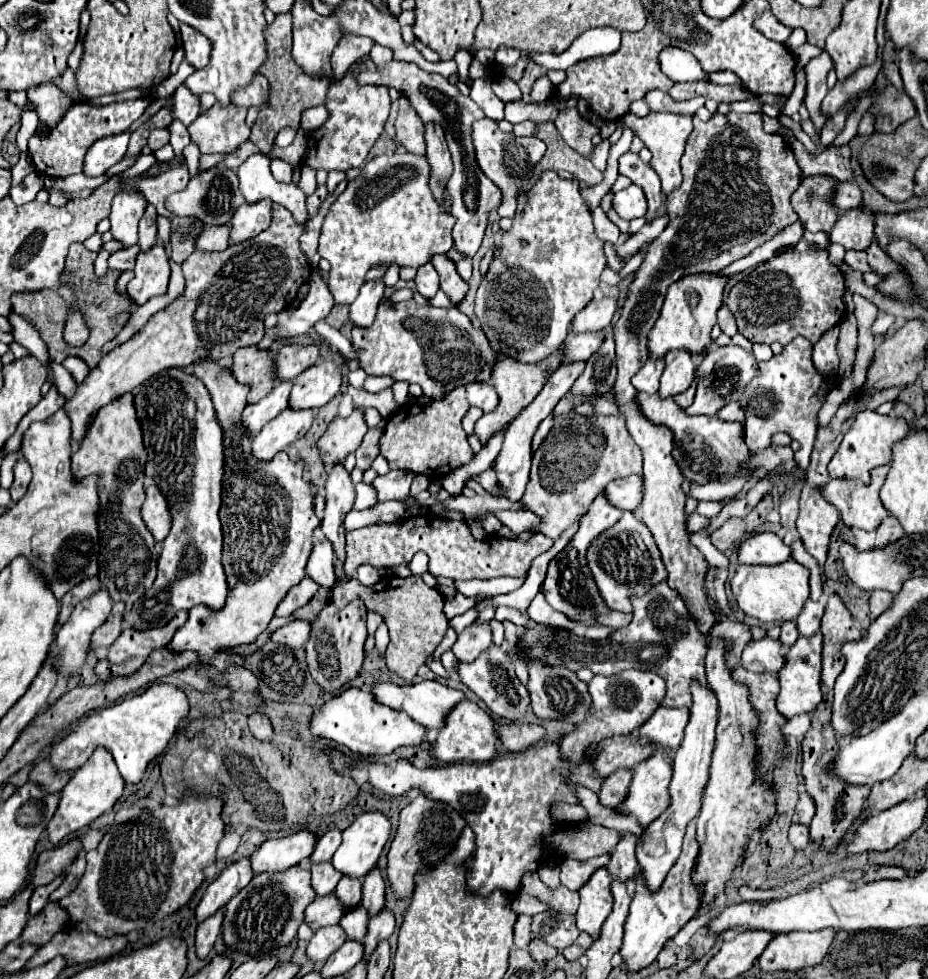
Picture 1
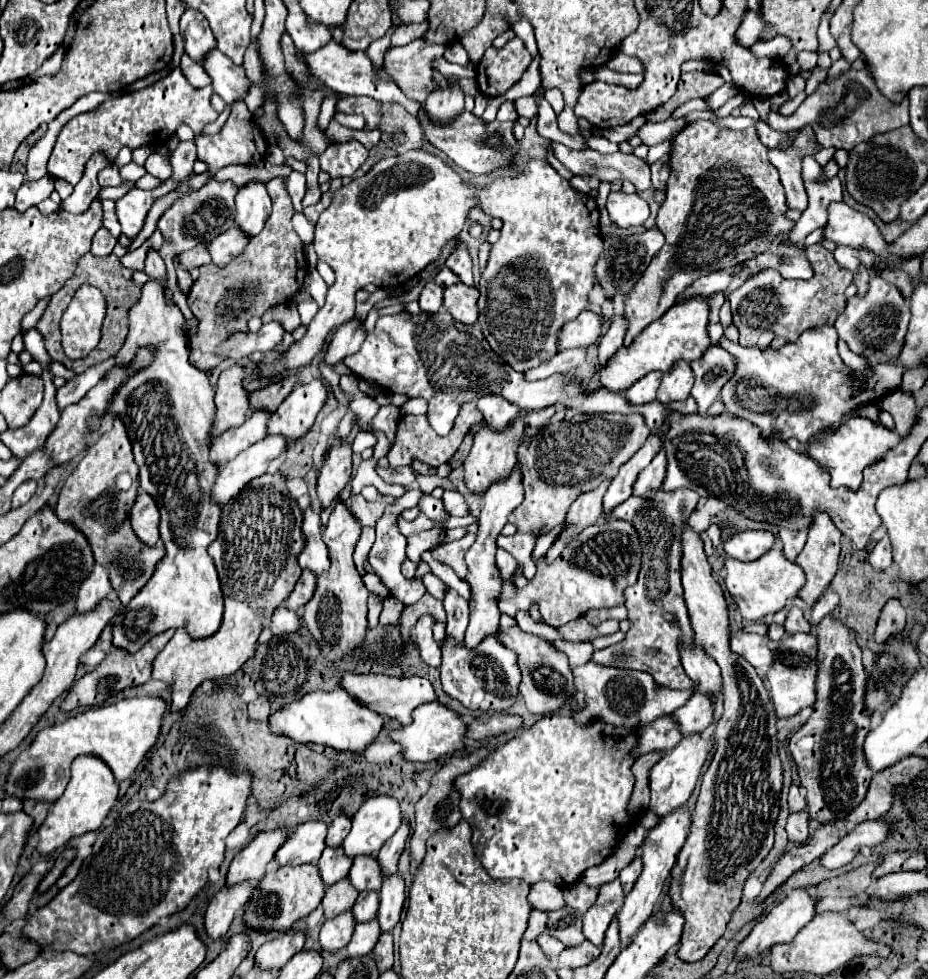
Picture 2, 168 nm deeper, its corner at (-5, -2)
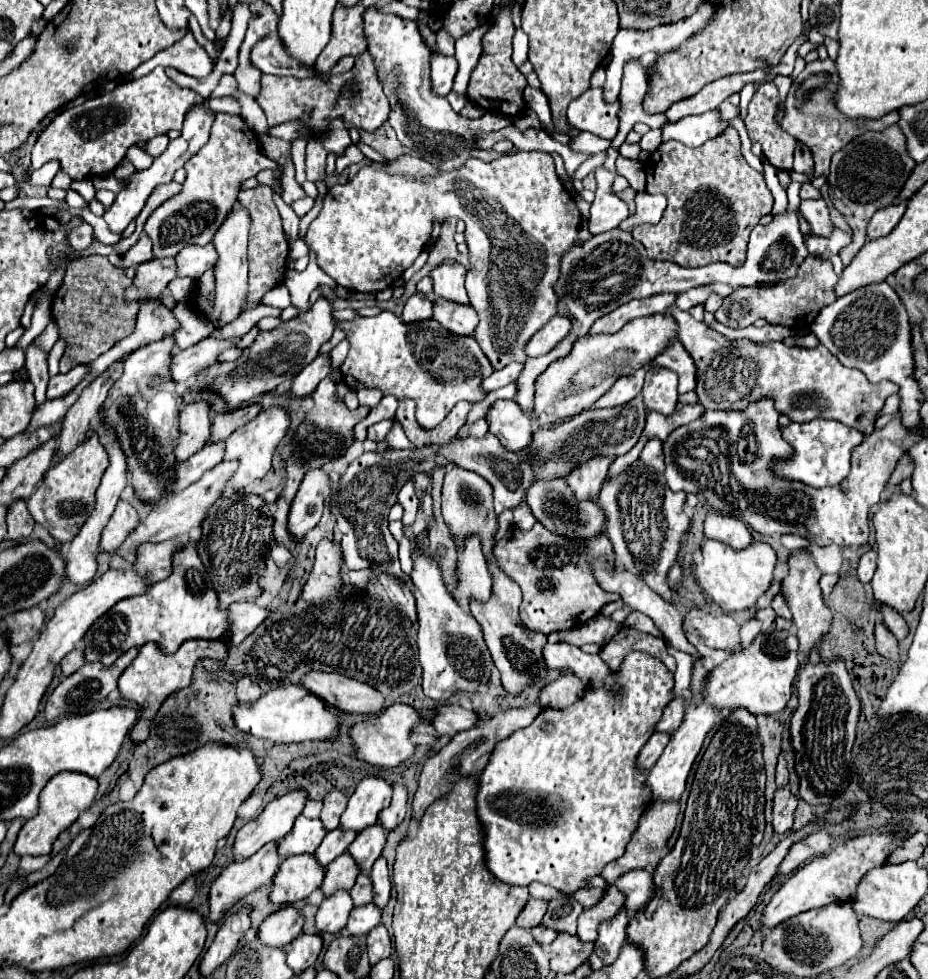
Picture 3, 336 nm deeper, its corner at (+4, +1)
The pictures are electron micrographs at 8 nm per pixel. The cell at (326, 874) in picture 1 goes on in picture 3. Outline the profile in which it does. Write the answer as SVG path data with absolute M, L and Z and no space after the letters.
M340 827L334 829L334 831L330 831L330 833L322 839L320 847L318 847L316 853L314 853L316 861L318 861L322 867L328 867L338 855L342 855L342 853L348 849L348 845L354 841L354 837L356 837L354 831L344 831L344 829L340 829Z

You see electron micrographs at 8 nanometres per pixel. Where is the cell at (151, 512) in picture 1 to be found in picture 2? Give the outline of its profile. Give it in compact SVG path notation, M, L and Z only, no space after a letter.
M143 490L137 494L133 510L129 514L131 520L131 528L135 532L135 536L145 542L147 546L155 546L159 540L159 510L153 498L149 498L149 494L145 494Z

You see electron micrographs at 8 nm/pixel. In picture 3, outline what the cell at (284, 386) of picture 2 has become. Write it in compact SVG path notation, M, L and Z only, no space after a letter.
M254 403L236 411L222 411L216 413L216 417L212 419L212 439L210 441L222 441L226 439L230 433L234 433L238 427L242 427L244 423L248 423L252 417L256 417L260 413L262 405Z

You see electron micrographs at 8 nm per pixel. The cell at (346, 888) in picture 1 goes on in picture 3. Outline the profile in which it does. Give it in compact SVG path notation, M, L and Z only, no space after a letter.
M376 823L376 827L368 827L360 835L356 835L352 845L348 847L348 853L352 855L360 871L370 871L374 861L380 857L384 843L386 843L386 831L382 829L380 823Z

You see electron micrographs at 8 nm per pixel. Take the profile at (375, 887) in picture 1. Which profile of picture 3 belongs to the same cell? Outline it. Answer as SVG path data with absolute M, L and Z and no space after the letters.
M394 785L392 803L390 803L390 807L386 807L380 813L378 821L386 831L392 831L394 827L398 827L402 823L404 815L406 815L406 787L404 785Z

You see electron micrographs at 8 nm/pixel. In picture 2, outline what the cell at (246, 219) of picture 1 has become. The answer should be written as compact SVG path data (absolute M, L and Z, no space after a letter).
M235 226L229 228L225 234L219 234L217 238L213 238L213 242L207 244L207 250L211 254L211 262L215 266L227 266L237 254L241 254L241 250L247 246L249 240L245 240L245 234L241 234L241 230L237 230Z

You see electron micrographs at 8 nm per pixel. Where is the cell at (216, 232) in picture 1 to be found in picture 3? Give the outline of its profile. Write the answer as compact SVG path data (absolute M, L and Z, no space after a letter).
M152 259L136 269L134 287L126 291L126 299L158 297L176 277L176 259Z

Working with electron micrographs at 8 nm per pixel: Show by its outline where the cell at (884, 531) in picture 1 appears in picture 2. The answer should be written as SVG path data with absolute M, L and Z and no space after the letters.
M885 536L883 540L877 542L877 546L871 550L869 554L869 564L873 566L873 570L877 572L883 572L891 566L893 558L891 558L891 546L889 546L889 538Z

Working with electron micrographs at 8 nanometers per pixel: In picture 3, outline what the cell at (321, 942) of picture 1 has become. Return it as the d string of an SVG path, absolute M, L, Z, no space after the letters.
M336 891L332 897L326 897L316 913L316 929L318 933L338 935L348 921L352 911L352 899L348 891Z

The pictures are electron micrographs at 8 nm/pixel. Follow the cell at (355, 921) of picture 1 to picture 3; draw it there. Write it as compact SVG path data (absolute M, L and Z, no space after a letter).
M360 873L360 875L358 875L356 885L350 889L350 895L352 895L352 901L354 901L356 907L372 903L374 893L372 893L372 881L370 881L368 873Z

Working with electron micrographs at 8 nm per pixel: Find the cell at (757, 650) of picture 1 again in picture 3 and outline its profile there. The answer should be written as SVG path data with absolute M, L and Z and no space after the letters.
M692 609L684 619L684 631L692 645L728 649L730 653L742 647L740 625L730 615L714 617L700 609Z

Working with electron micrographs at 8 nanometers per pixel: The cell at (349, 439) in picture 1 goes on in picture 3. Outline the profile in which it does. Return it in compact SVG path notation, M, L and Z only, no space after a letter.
M324 469L306 471L304 481L294 497L290 515L288 515L288 529L300 541L322 517L324 501L330 495L330 477Z

